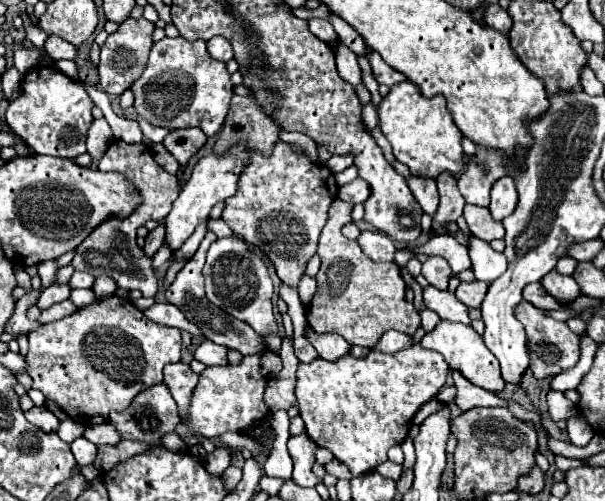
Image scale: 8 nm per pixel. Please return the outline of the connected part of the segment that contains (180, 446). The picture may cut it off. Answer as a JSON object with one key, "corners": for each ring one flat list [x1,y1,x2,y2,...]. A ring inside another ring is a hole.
{"corners":[[176,432,164,434,164,436,162,436,162,446,168,448,168,450,172,450,172,452,186,452,186,448,188,448]]}

